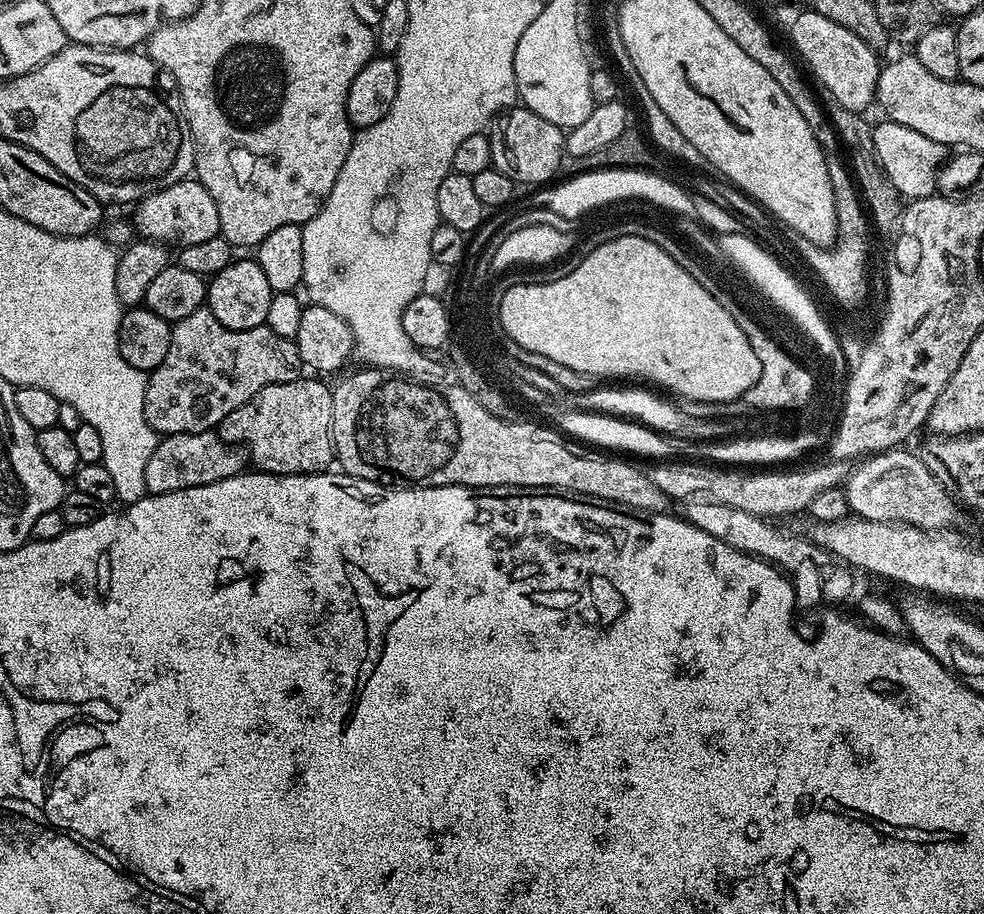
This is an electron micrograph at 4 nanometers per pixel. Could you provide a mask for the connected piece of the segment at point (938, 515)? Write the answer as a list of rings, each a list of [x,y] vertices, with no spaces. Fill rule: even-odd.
[[[897,446],[875,453],[851,469],[843,485],[844,499],[859,519],[909,524],[927,532],[942,532],[953,527],[957,501],[951,492],[928,469],[919,455],[903,452]]]

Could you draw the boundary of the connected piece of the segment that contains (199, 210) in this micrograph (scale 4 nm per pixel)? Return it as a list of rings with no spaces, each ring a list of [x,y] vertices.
[[[195,178],[179,180],[174,186],[152,192],[135,205],[134,228],[145,240],[159,242],[165,246],[183,246],[194,242],[206,242],[206,238],[220,235],[218,208],[214,200]]]

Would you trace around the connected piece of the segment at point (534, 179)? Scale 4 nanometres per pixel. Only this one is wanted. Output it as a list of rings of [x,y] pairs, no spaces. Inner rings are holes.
[[[523,106],[513,107],[503,120],[500,137],[492,140],[492,163],[496,169],[520,186],[555,181],[566,155],[565,129],[554,126],[554,122],[546,122],[546,118],[538,118],[534,110]]]

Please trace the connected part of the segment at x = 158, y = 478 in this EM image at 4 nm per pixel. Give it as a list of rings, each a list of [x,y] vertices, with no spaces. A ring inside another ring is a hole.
[[[215,431],[183,432],[164,436],[146,462],[146,486],[152,494],[186,490],[190,486],[206,486],[222,478],[238,476],[246,468],[246,456],[239,447],[228,444]]]

